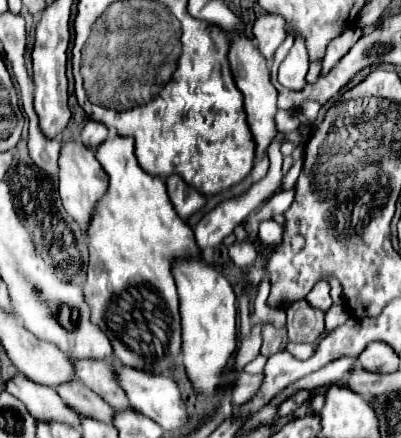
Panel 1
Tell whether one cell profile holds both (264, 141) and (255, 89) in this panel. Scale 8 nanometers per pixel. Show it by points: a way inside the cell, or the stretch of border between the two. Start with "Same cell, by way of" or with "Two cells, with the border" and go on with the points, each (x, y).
Same cell, by way of (264, 133)

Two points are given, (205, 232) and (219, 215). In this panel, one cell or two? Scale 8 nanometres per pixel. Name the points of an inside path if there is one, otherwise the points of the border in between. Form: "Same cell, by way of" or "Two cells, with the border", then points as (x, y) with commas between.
Same cell, by way of (214, 225)

